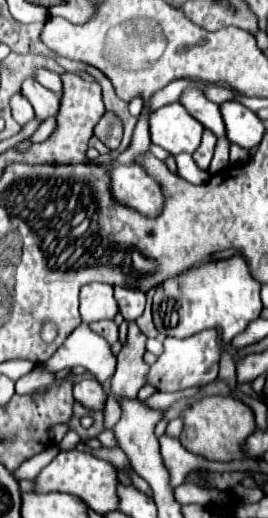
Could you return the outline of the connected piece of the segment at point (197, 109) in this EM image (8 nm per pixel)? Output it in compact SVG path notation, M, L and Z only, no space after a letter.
M186 89L184 95L180 97L180 103L188 109L188 113L192 113L192 117L202 121L202 125L206 129L210 129L218 139L226 137L226 127L224 127L220 107L216 103L208 101L200 91Z

